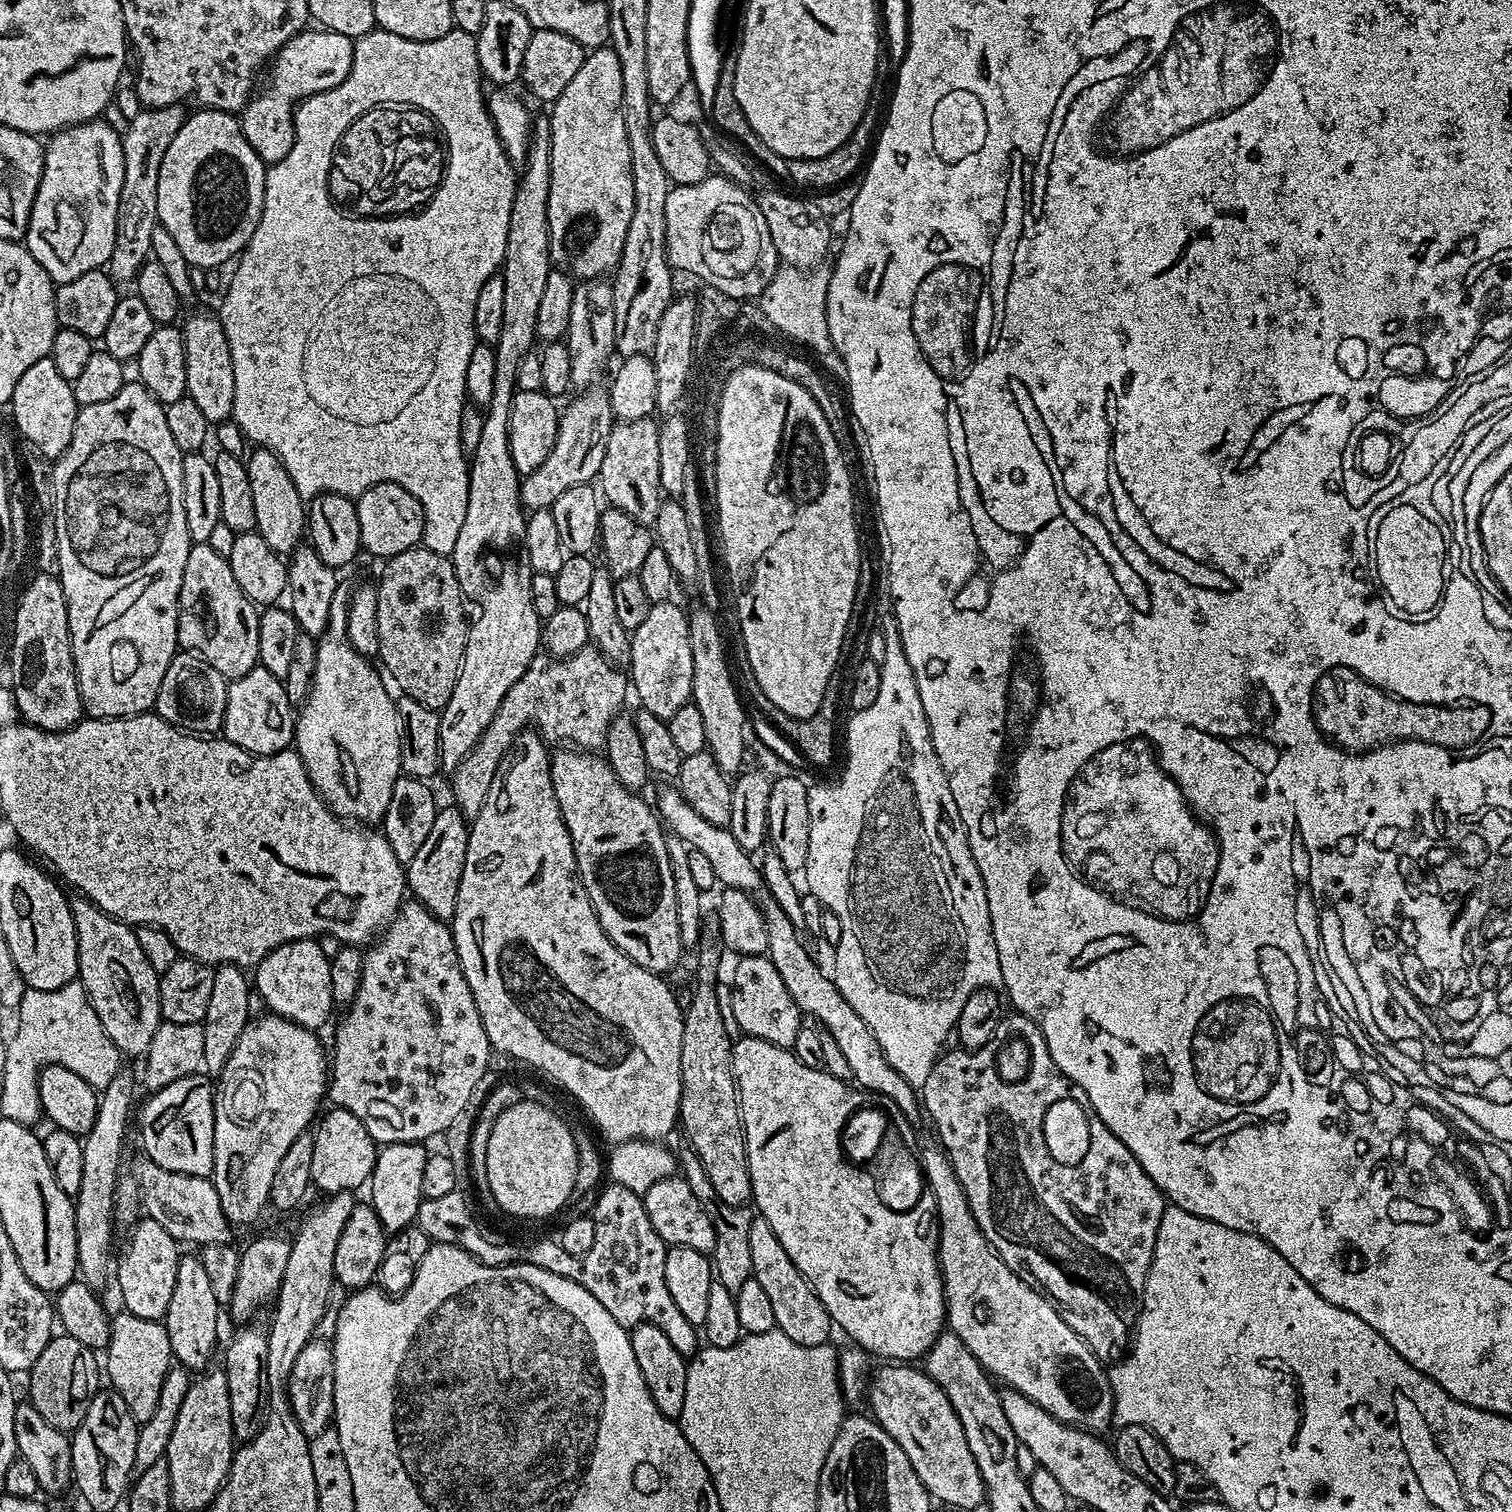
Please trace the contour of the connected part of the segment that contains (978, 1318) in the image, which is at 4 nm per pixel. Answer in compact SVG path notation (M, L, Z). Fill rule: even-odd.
M933 1146L933 1148L919 1149L918 1159L920 1167L924 1170L924 1175L928 1181L930 1190L934 1190L934 1198L936 1199L938 1255L940 1257L940 1277L944 1283L944 1307L946 1309L947 1327L958 1338L962 1338L966 1350L970 1350L970 1354L974 1354L974 1358L978 1358L978 1362L983 1366L989 1377L995 1378L1001 1385L1013 1388L1015 1392L1020 1392L1026 1398L1030 1398L1030 1402L1042 1406L1042 1410L1046 1410L1054 1418L1058 1418L1064 1424L1071 1424L1082 1429L1084 1432L1104 1434L1104 1431L1110 1426L1113 1427L1114 1424L1114 1417L1112 1415L1112 1411L1114 1410L1114 1398L1110 1390L1110 1382L1108 1381L1108 1372L1106 1371L1105 1365L1092 1353L1091 1348L1088 1347L1088 1343L1083 1340L1077 1332L1070 1330L1070 1326L1066 1326L1066 1322L1062 1322L1062 1318L1056 1312L1056 1305L1051 1304L1046 1298L1042 1298L1042 1294L1038 1294L1030 1286L1026 1286L1026 1282L1022 1282L1022 1278L1018 1278L1018 1274L1014 1274L1014 1270L1010 1270L1010 1266L1006 1266L1006 1262L1002 1262L1002 1258L993 1250L992 1243L984 1237L982 1230L977 1226L976 1220L972 1216L972 1211L968 1205L966 1194L954 1174L952 1164L948 1160L947 1155L945 1155L939 1147Z

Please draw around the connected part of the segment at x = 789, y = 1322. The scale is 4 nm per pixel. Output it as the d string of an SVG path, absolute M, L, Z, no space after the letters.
M758 1214L753 1215L750 1222L750 1262L752 1279L766 1289L766 1295L774 1305L776 1328L786 1334L786 1338L798 1342L798 1346L822 1346L829 1343L828 1335L834 1332L834 1325L826 1306L822 1306L818 1294L814 1294L798 1266L790 1262L790 1254L786 1254L782 1242L778 1242L774 1230L770 1230L770 1222Z

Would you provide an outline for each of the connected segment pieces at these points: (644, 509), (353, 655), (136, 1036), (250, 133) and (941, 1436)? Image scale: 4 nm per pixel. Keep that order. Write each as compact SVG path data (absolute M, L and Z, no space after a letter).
M652 418L613 423L606 442L606 458L602 458L602 470L598 477L599 491L611 507L630 514L630 518L639 524L649 526L656 523L662 499L658 474L659 433L660 425Z
M337 586L334 590L334 602L330 602L328 625L316 642L318 662L314 668L312 690L303 704L299 705L298 715L295 717L294 750L302 758L310 782L337 816L342 816L349 822L363 822L372 826L383 821L386 806L390 806L390 793L394 790L394 782L402 774L401 728L398 726L396 700L388 693L389 685L385 677L369 657L358 654L358 650L354 650L354 646L348 641L346 614L349 595L347 587L344 589L344 586Z
M76 898L71 901L78 938L78 979L86 990L102 1030L120 1053L137 1058L148 1051L162 1022L160 1015L160 973L150 966L135 931L121 920L107 916L97 904Z
M327 30L315 31L299 32L276 51L270 61L272 73L268 76L268 85L253 95L239 117L246 142L254 146L265 166L282 162L282 158L290 154L290 146L294 146L292 115L296 113L296 105L307 96L338 86L338 82L345 80L352 69L353 37Z
M888 1362L871 1373L866 1385L866 1404L869 1404L870 1415L877 1424L902 1446L906 1458L910 1458L910 1466L914 1466L914 1474L926 1486L929 1497L933 1501L941 1500L952 1508L976 1508L985 1503L984 1483L978 1470L978 1462L974 1454L970 1454L970 1446L966 1446L966 1434L962 1430L962 1422L958 1422L958 1414L954 1406L950 1406L950 1398L942 1394L942 1390L931 1380L927 1372L908 1362Z

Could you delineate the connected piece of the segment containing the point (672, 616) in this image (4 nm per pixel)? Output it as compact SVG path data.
M672 600L653 604L650 614L646 614L646 619L642 621L642 626L634 629L630 635L631 691L640 699L638 704L641 709L666 722L671 716L678 714L682 706L689 704L692 698L694 658L690 654L688 612L680 609Z

